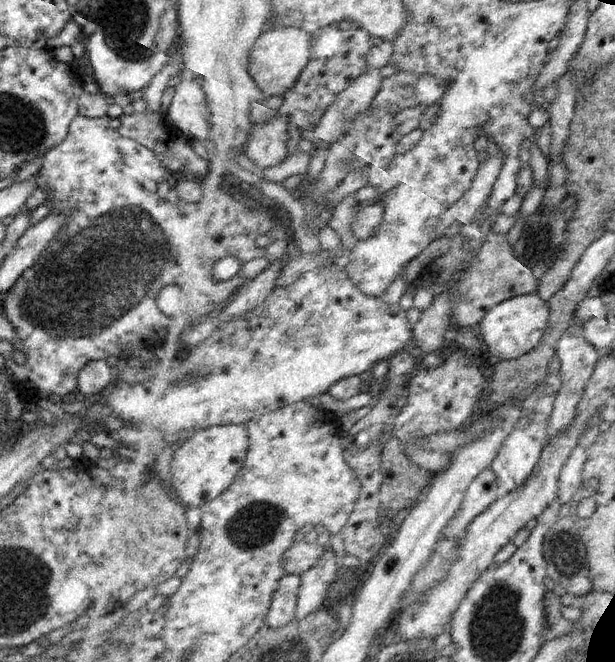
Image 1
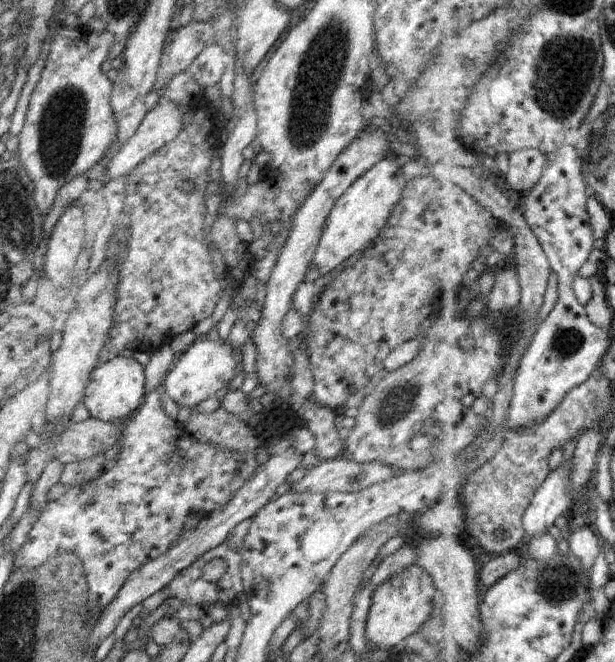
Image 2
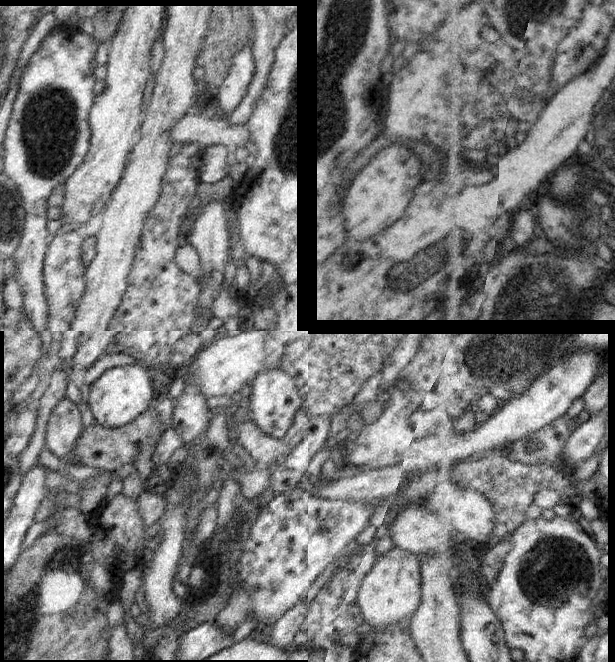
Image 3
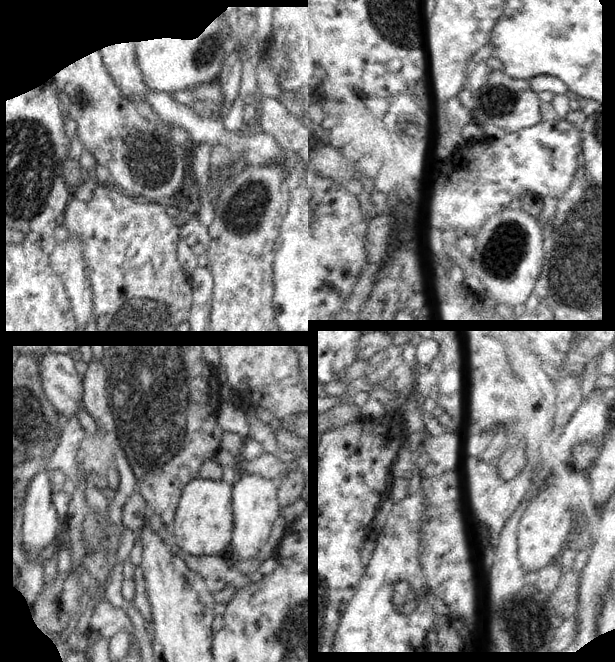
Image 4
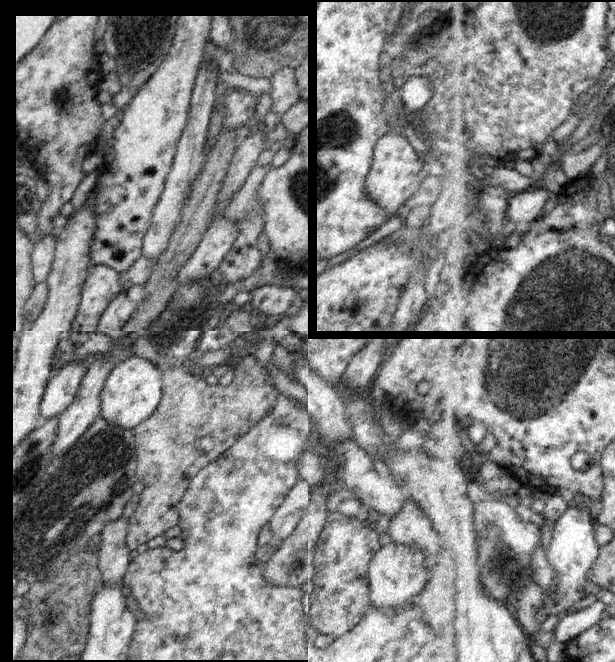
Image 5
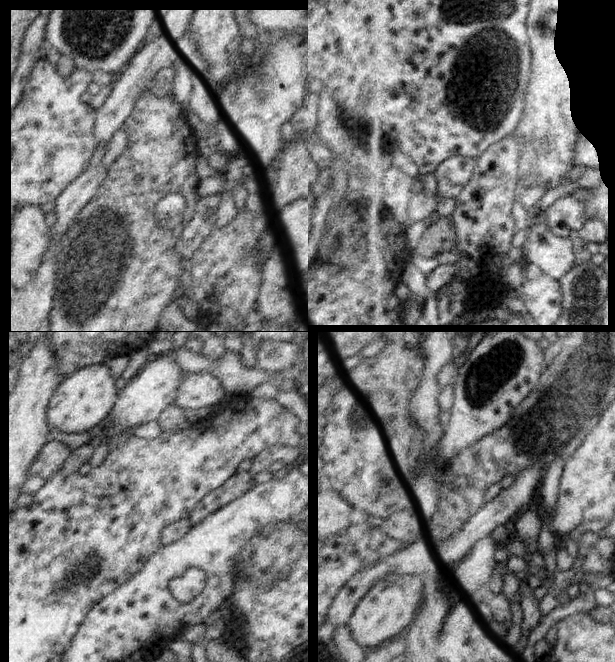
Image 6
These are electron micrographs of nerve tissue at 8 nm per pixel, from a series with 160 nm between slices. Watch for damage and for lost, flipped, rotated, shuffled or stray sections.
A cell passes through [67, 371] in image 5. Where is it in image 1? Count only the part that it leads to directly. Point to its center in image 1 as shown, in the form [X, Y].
[600, 331]

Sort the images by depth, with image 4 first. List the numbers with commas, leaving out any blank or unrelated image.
4, 6, 2, 3, 1, 5

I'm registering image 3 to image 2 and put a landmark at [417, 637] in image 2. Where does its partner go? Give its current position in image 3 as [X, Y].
[412, 629]

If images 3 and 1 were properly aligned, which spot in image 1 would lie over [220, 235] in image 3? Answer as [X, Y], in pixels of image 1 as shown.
[359, 464]

